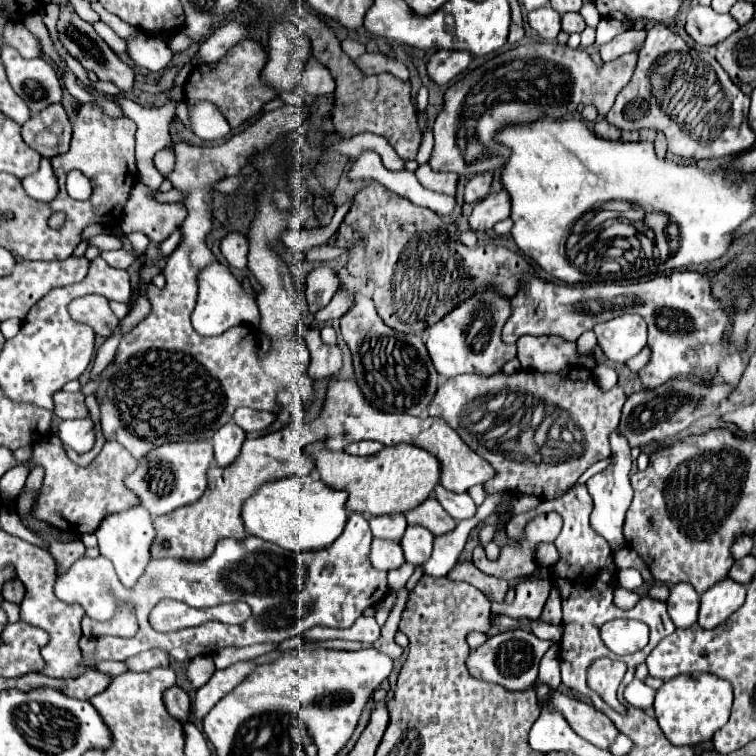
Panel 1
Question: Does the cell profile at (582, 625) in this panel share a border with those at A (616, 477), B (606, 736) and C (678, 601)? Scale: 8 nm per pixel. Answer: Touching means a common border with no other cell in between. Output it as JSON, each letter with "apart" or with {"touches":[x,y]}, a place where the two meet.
{"A":{"touches":[590,523]},"B":{"touches":[599,710]},"C":{"touches":[669,616]}}

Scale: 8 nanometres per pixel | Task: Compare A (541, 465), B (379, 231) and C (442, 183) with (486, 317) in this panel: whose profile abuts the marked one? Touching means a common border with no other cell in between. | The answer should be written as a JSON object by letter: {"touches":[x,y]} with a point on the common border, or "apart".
{"A":{"touches":[472,373]},"B":{"touches":[463,302]},"C":"apart"}

